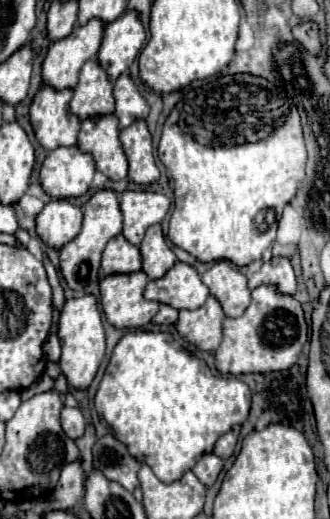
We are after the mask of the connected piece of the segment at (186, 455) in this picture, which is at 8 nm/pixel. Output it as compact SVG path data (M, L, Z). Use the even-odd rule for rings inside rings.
M128 331L114 347L104 377L96 391L96 411L108 423L110 431L128 445L128 451L152 467L164 483L180 479L204 453L212 453L214 443L234 425L246 421L250 411L250 389L236 377L212 375L206 361L196 359L182 349L170 333L162 331Z

